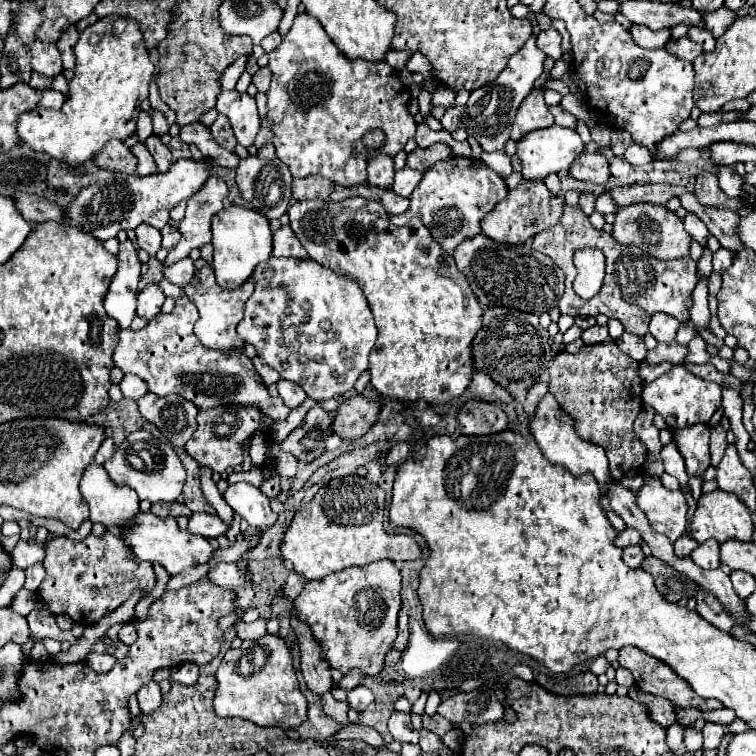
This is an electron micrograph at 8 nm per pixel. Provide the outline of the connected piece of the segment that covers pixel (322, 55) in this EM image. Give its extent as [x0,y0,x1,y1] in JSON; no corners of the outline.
[267,14,415,186]

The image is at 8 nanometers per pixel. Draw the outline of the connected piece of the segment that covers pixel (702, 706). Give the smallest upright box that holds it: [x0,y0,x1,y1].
[619,646,723,712]

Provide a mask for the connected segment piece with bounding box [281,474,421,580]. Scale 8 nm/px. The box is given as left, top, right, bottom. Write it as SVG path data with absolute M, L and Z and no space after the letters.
M353 474L331 480L309 504L297 510L281 542L281 556L307 580L319 580L343 568L363 566L383 558L393 562L421 558L421 548L413 536L389 534L383 530L383 500L383 488L363 476Z

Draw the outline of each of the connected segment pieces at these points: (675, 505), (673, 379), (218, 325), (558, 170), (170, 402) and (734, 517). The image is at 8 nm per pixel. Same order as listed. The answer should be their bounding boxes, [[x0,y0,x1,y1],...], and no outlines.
[[635,478,687,542],[643,364,721,428],[185,264,253,350],[517,124,585,180],[137,392,199,446],[689,490,755,542]]

